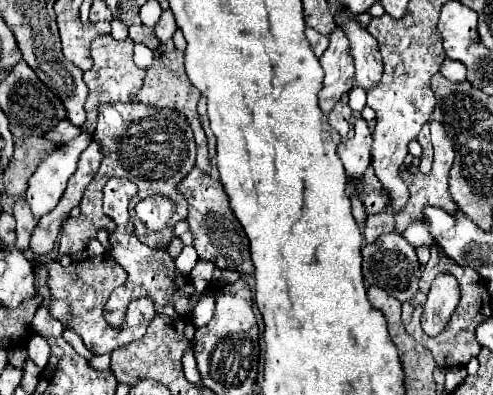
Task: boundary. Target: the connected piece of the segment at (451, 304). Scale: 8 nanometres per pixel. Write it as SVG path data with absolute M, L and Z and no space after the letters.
M439 274L431 284L423 307L421 326L429 336L436 336L445 329L449 316L459 304L459 284L449 274Z

